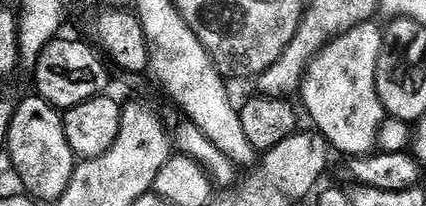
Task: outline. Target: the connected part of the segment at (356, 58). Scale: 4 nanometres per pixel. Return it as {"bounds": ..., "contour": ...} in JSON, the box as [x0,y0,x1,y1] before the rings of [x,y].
{"bounds":[301,21,385,156],"contour":[[[374,21],[363,22],[354,28],[352,28],[347,33],[341,34],[338,36],[337,40],[328,41],[325,46],[307,64],[306,70],[303,71],[303,80],[301,83],[301,95],[303,94],[303,106],[302,109],[305,111],[307,109],[307,114],[311,117],[310,124],[316,131],[322,134],[330,143],[332,147],[337,151],[340,150],[341,153],[345,154],[344,156],[360,156],[366,155],[368,151],[376,145],[376,138],[379,132],[379,126],[382,125],[385,119],[385,111],[382,106],[381,100],[378,98],[377,90],[377,62],[378,56],[381,54],[381,46],[383,40],[383,30],[378,26],[375,27],[376,23]]]}

